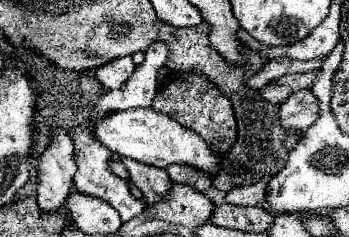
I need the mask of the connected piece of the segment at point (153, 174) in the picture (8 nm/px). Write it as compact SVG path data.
M123 158L123 164L129 170L129 182L145 194L145 200L149 204L157 204L169 194L171 180L165 170L159 170L155 166L143 166L141 162L135 162L131 158Z

